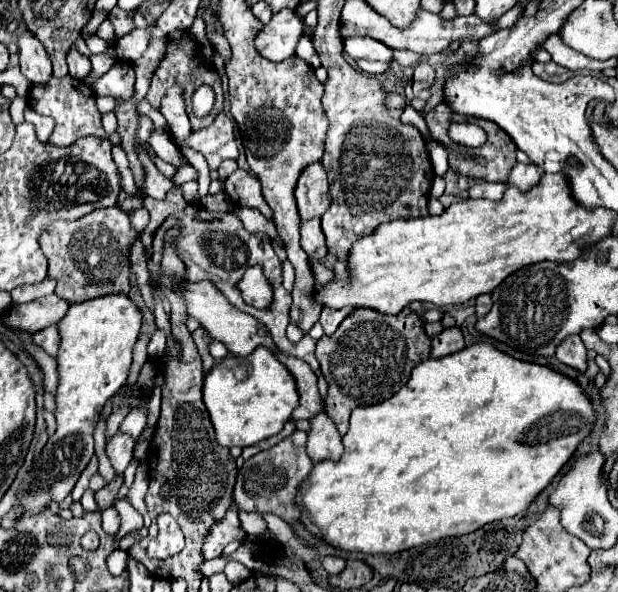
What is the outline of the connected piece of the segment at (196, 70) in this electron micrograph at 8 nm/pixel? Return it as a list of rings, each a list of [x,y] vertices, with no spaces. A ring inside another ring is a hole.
[[[186,35],[182,37],[180,45],[176,47],[174,43],[168,43],[168,49],[166,49],[166,57],[164,61],[160,63],[160,67],[154,71],[154,77],[152,77],[152,83],[150,83],[150,89],[148,89],[148,101],[152,107],[160,107],[160,99],[164,97],[166,89],[172,87],[172,85],[180,85],[184,87],[184,101],[186,101],[186,113],[190,117],[190,123],[192,127],[206,127],[210,125],[218,115],[224,109],[224,93],[222,87],[220,87],[220,77],[214,69],[200,69],[200,53],[198,53],[198,45],[194,41],[190,41]],[[200,85],[210,85],[214,89],[214,95],[216,95],[216,101],[214,101],[214,107],[208,117],[196,117],[192,115],[192,95],[194,91],[200,87]]]

